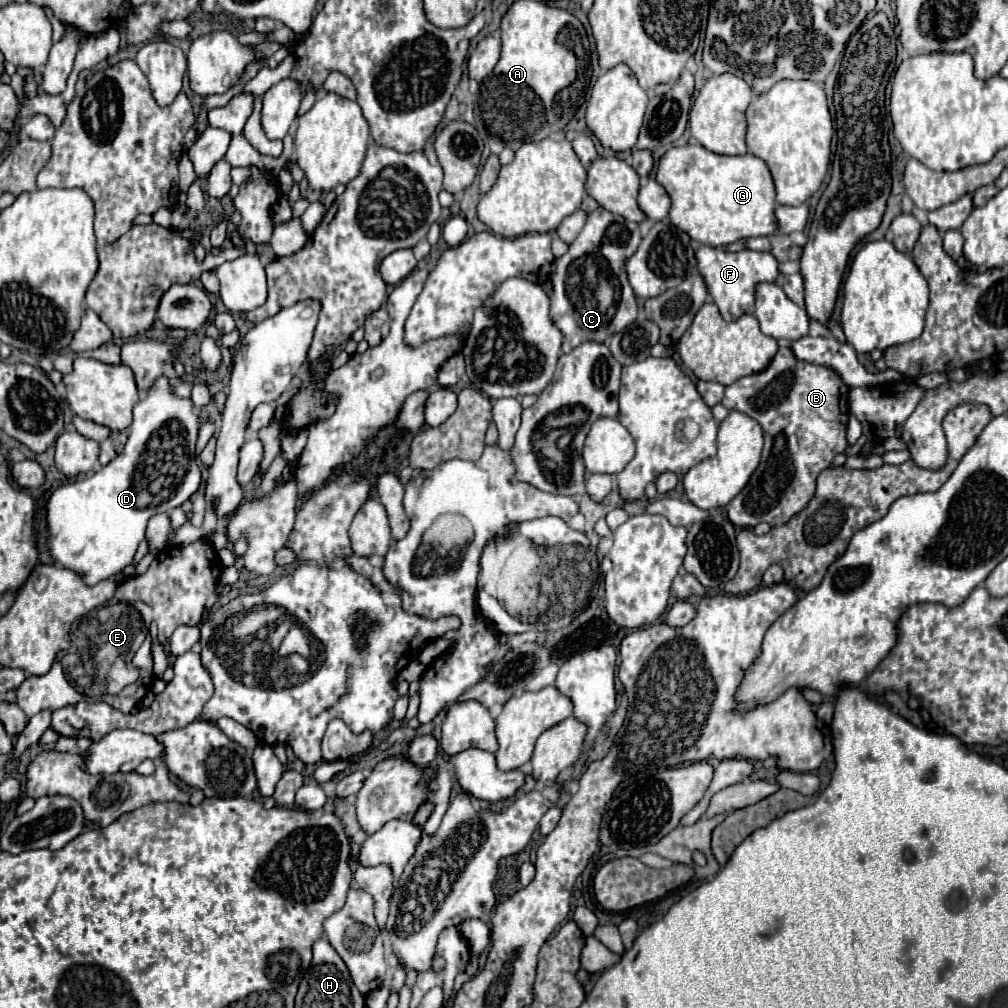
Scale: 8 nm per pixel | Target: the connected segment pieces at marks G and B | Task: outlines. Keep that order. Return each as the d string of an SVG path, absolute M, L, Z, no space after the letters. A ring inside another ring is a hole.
M686 144L662 156L656 180L672 198L672 224L704 246L720 248L744 238L770 236L778 230L772 174L766 162L752 154L720 156L700 144Z
M778 348L774 360L766 370L758 374L744 376L726 388L722 404L728 410L740 410L750 418L758 420L764 430L764 450L762 460L756 472L752 474L746 488L728 504L728 518L732 524L742 528L754 528L758 522L768 522L770 526L784 524L800 512L810 496L816 490L816 476L826 470L832 458L846 450L846 424L848 424L848 392L850 388L840 380L840 376L826 366L810 364L804 360L796 360L790 348Z

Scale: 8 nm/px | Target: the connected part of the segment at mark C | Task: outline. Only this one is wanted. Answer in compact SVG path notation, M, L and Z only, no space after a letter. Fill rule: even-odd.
M596 208L592 214L588 214L586 226L570 244L568 252L556 260L556 272L552 276L554 292L550 298L550 318L564 336L564 354L588 340L606 342L610 336L622 332L636 320L638 304L624 268L638 244L638 224L628 222L604 208Z

